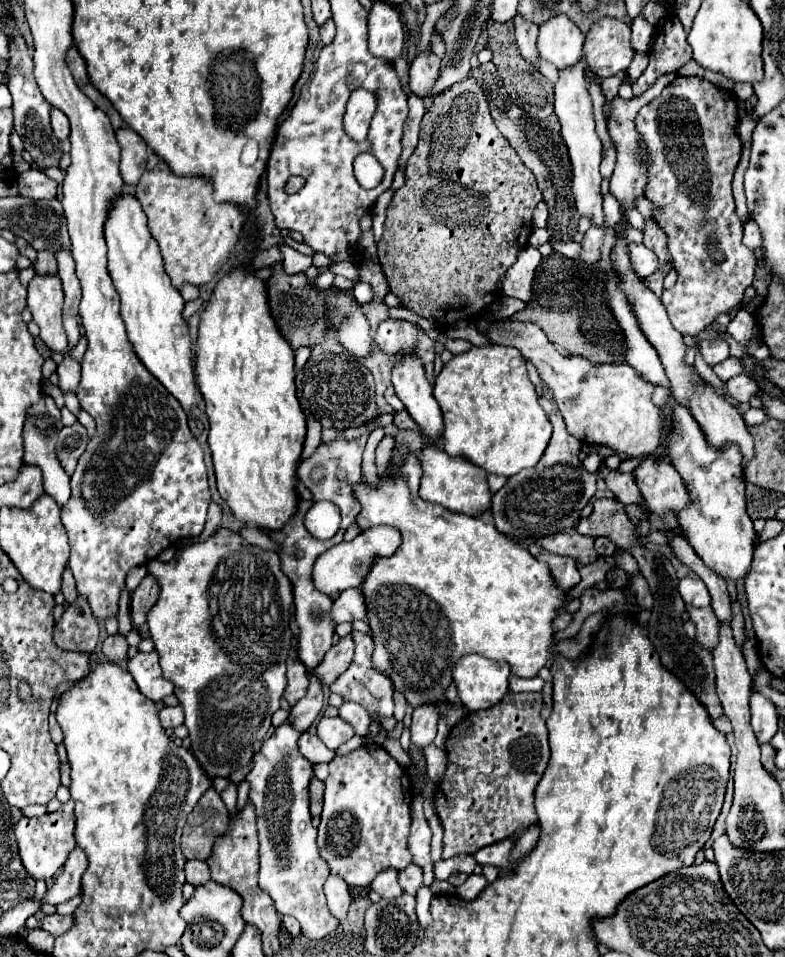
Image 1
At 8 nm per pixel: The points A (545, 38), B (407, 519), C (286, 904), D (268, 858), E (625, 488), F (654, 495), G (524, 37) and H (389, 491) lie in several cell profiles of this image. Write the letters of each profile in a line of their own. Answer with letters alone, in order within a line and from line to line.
A
B H
C D
E
F
G

